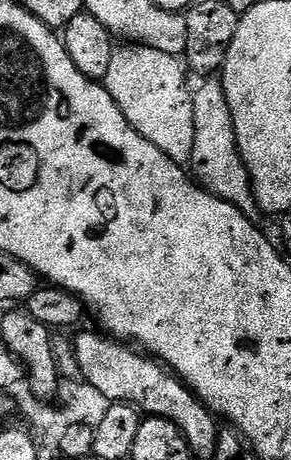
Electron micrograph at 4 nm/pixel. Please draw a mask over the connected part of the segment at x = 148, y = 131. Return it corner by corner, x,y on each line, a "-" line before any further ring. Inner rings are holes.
125,44
114,49
111,56
111,65
107,68
107,76
103,79
103,85
107,92
111,92
111,100
119,104
119,112
127,120
127,124
143,140
151,140
163,156
167,156
178,164
188,164
191,160
191,152
195,148
195,108
193,107
193,90
185,83
186,67
182,59
176,54
167,52
155,52
155,48
138,46
136,44

